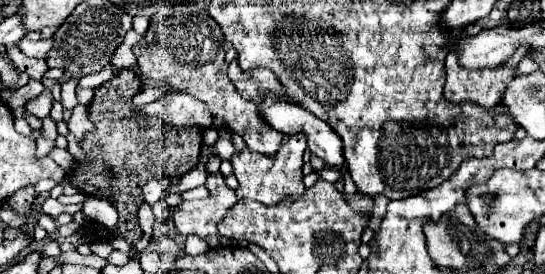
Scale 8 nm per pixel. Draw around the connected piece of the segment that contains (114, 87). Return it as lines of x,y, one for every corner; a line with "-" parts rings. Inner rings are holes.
134,70
118,72
112,80
104,82
94,90
94,100
88,108
88,118
94,124
94,130
86,134
82,150
92,162
92,168
76,164
74,174
68,178
88,196
108,198
118,214
118,232
128,244
134,244
142,236
138,226
136,210
142,204
142,186
152,178
168,178
172,174
186,174
198,164
202,150
202,130
198,126
170,126
162,116
134,114
132,98
140,90
140,79
-
108,168
108,170
106,170

